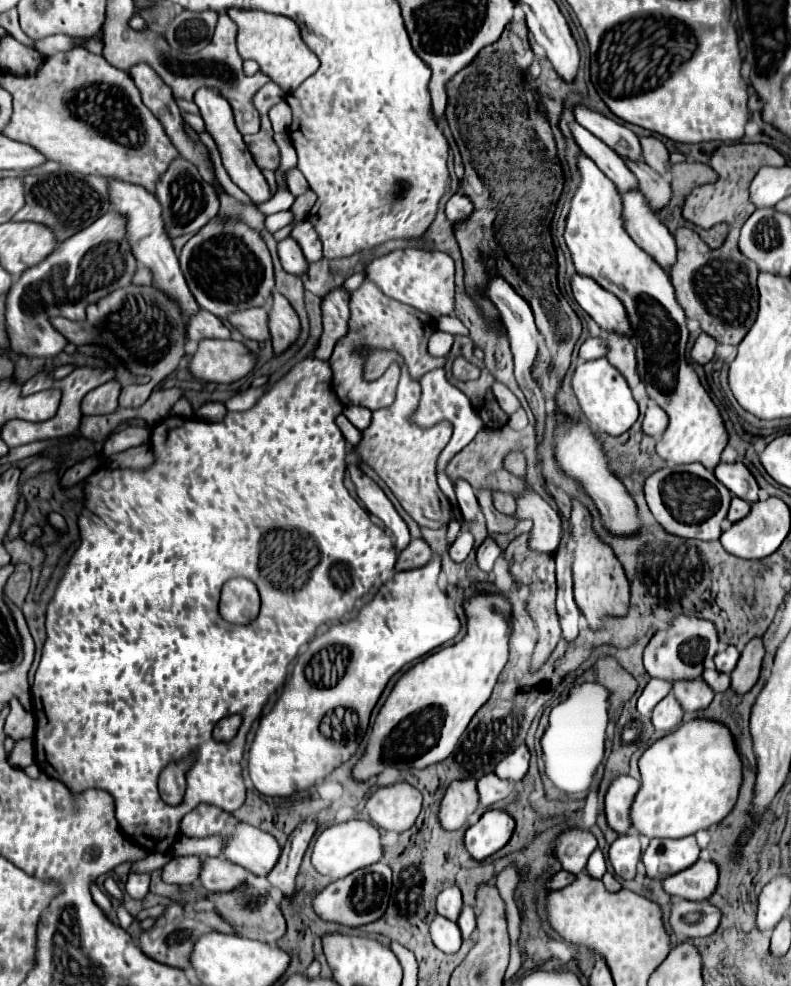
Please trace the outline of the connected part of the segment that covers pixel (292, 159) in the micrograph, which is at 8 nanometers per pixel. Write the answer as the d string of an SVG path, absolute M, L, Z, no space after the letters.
M277 133L275 139L277 139L277 145L281 149L281 169L287 171L289 167L295 167L297 165L297 153L295 153L293 145L287 141L287 133Z

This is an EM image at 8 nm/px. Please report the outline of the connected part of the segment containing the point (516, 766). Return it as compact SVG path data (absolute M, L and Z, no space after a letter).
M521 743L515 751L511 751L509 755L505 755L505 759L501 759L501 763L497 765L495 773L509 779L509 781L519 781L523 779L523 775L527 773L529 767L529 749L525 743Z

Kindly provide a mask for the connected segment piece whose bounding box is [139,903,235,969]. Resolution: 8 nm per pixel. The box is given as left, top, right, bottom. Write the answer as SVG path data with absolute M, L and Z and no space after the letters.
M171 903L167 913L163 917L157 919L155 927L151 931L145 931L139 939L139 947L145 955L149 955L151 959L159 961L159 963L165 963L165 965L171 965L171 967L177 967L177 969L189 969L191 967L191 951L193 951L193 945L197 943L199 937L211 933L211 931L217 931L217 933L229 933L229 935L235 935L235 929L225 923L225 919L211 911L211 913L205 913L205 911L189 911L183 909L179 903Z

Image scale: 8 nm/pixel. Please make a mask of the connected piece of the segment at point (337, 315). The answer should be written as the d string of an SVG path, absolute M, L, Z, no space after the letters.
M343 286L326 295L321 302L321 317L323 317L323 335L319 339L319 347L315 349L315 357L327 361L331 357L333 345L347 331L349 321L350 294Z

